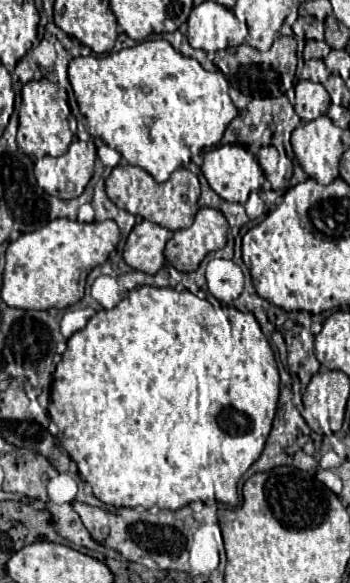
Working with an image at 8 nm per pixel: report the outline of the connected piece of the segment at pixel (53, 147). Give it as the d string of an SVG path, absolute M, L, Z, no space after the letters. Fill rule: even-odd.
M35 59L33 63L39 67L35 71L35 79L31 79L21 89L21 109L19 109L19 126L17 147L21 153L29 157L59 157L71 145L77 130L77 119L72 112L79 112L79 107L71 84L68 80L68 66L59 77L55 73L55 63L51 67L41 67Z

